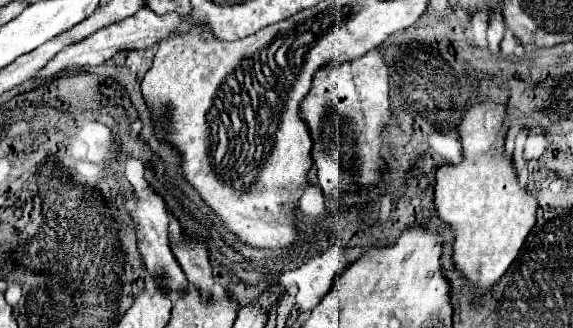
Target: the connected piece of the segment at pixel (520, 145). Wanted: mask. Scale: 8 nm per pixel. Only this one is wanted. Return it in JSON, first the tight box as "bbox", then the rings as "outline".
{"bbox":[513,128,528,170],"outline":[[[522,128],[515,139],[515,149],[513,153],[513,166],[516,170],[523,170],[526,168],[526,161],[524,159],[524,145],[528,136],[528,129]]]}

